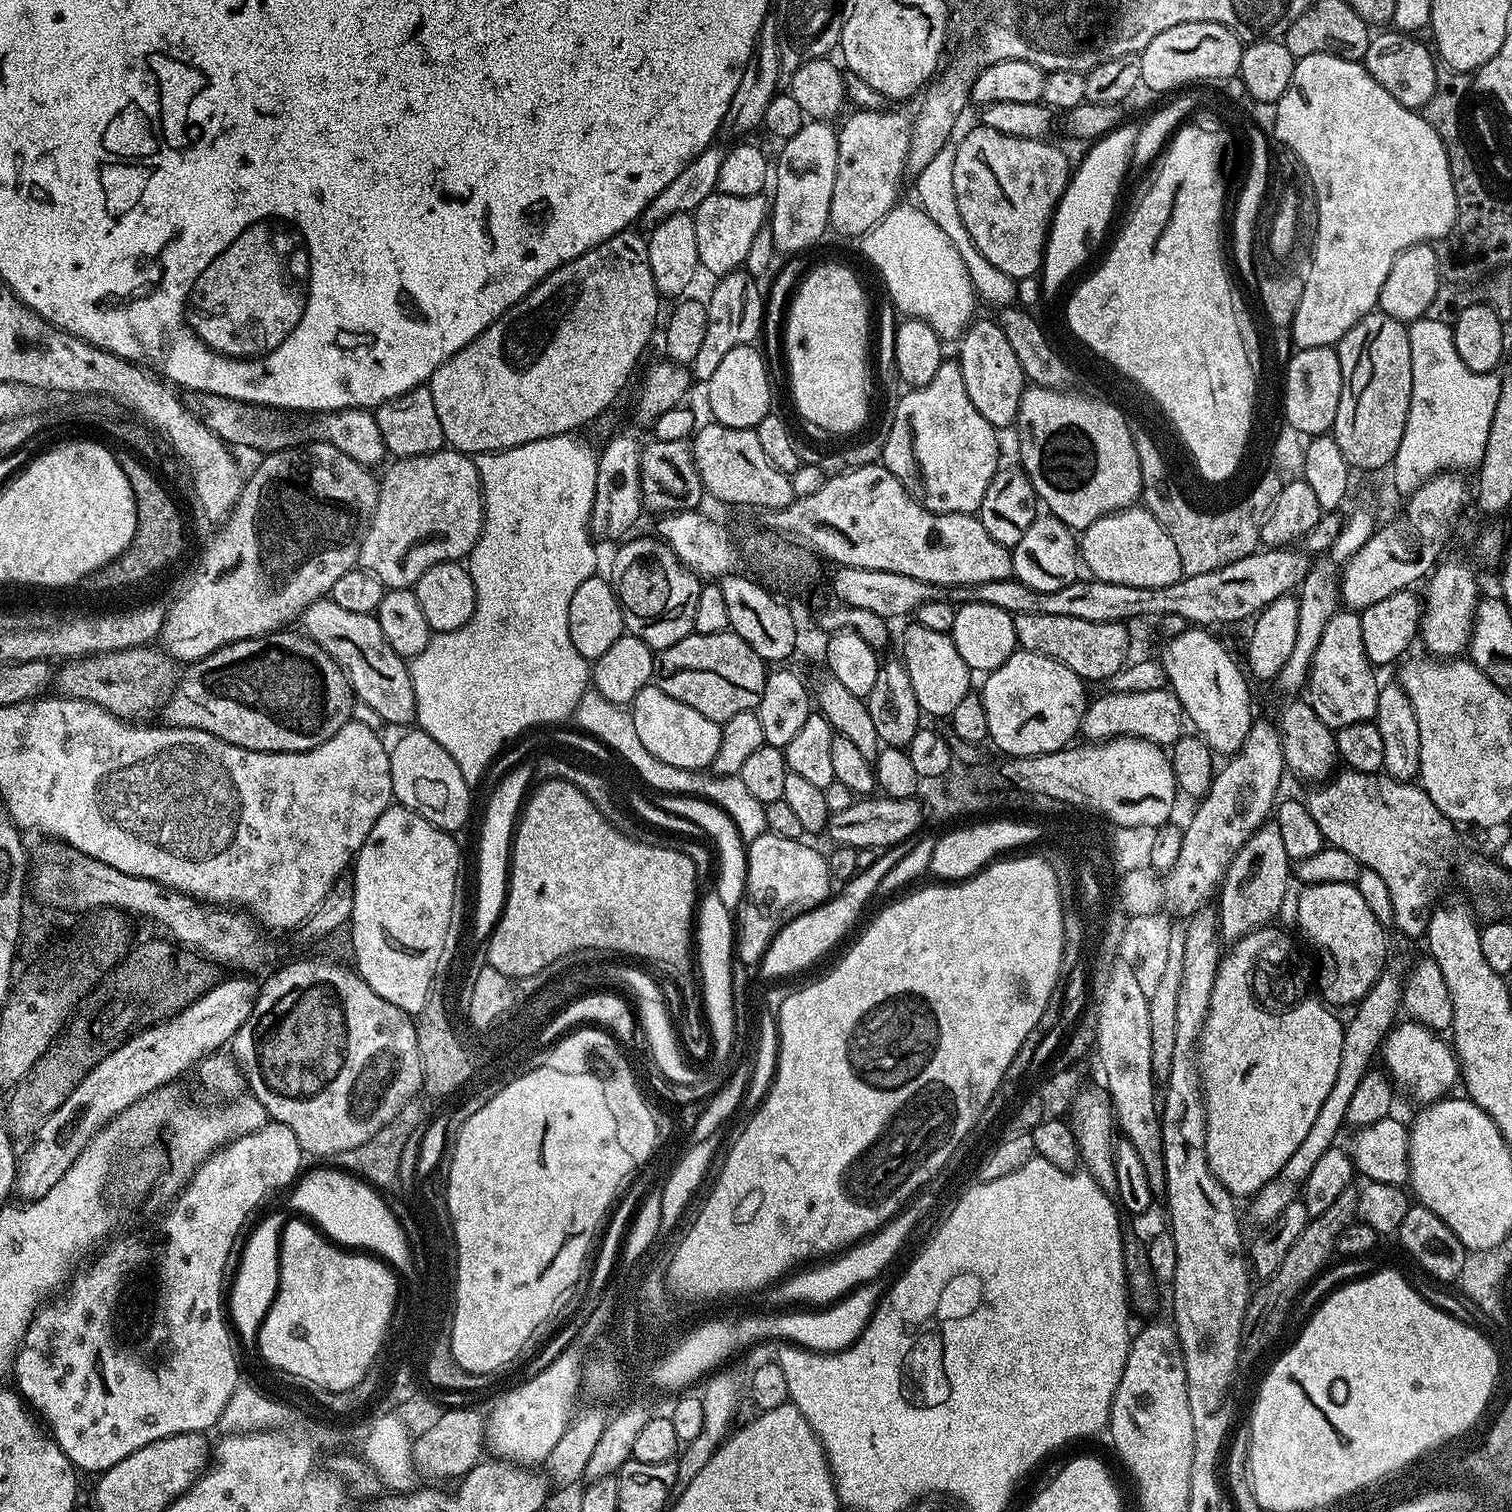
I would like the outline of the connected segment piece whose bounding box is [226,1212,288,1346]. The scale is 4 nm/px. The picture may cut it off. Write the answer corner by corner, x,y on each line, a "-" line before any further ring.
274,1212
264,1217
258,1226
251,1232
244,1244
234,1280
230,1282
230,1296
226,1298
228,1318
231,1327
235,1330
237,1339
248,1346
257,1341
261,1322
272,1305
276,1296
277,1282
279,1280
279,1251
280,1234
287,1224
287,1215

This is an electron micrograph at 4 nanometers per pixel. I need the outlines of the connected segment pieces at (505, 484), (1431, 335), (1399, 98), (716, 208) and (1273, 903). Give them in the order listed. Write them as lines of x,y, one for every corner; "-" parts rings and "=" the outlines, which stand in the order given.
572,434
551,436
526,442
522,446
503,448
500,452
482,452
475,457
476,469
480,475
480,490
484,494
484,530
466,557
466,567
476,587
476,609
470,622
466,622
466,626
458,630
435,633
429,639
426,650
422,650
422,654
411,657
410,660
416,699
415,723
419,731
430,734
430,738
434,738
434,742
438,742
438,746
442,746
442,750
446,750
446,754
450,754
450,758
458,762
458,770
462,770
462,778
466,778
469,786
476,786
480,779
485,779
492,762
500,756
505,746
515,741
512,740
515,736
522,735
527,728
532,728
535,724
552,724
555,720
566,719
567,716
569,719
575,713
582,694
590,688
589,661
584,660
582,654
578,654
577,648
574,647
574,642
570,642
570,598
574,598
574,590
578,590
578,586
586,582
586,578
595,576
598,572
595,548
597,545
588,527
598,478
598,456
582,441
575,440
576,438
=
1421,318
1407,325
1410,338
1412,393
1406,430
1390,465
1391,482
1407,498
1441,472
1479,469
1486,454
1490,418
1498,406
1501,377
1496,372
1475,372
1458,358
1451,327
1440,320
=
1380,30
1372,36
1370,46
1363,58
1364,69
1402,106
1413,110
1423,109
1436,89
1438,73
1436,73
1437,57
1433,49
1425,41
1416,39
1415,35
1399,30
=
711,192
694,213
694,235
698,237
698,258
703,271
713,272
713,277
725,276
743,265
754,234
765,227
770,216
770,200
767,195
731,196
725,192
=
1265,822
1248,841
1236,851
1235,858
1228,864
1228,871
1218,888
1218,932
1221,937
1239,938
1248,932
1263,929
1267,920
1280,912
1288,896
1290,861
1286,846
1282,846
1282,833
1275,822

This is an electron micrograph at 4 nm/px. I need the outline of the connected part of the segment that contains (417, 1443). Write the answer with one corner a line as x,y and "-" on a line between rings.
452,1408
449,1410
449,1412
442,1413
441,1416
437,1418
436,1424
430,1425
428,1429
427,1427
425,1427
423,1431
421,1431
420,1435
417,1436
415,1440
413,1440
412,1442
412,1465
421,1477
429,1476
429,1478
432,1479
429,1481
440,1482
436,1480
452,1480
452,1479
453,1479
452,1481
455,1481
457,1478
463,1478
467,1476
469,1470
472,1469
474,1465
481,1463
482,1455
480,1456
480,1448
482,1452
482,1447
485,1445
485,1442
486,1442
485,1417
483,1415
479,1416
479,1414
476,1413
475,1410
472,1408

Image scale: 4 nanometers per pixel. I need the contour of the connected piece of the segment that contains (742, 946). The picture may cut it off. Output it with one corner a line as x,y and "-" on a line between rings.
769,831
747,841
748,873
742,907
734,920
734,956
749,970
759,965
774,938
790,921
833,895
827,855
804,843
803,839
778,838

